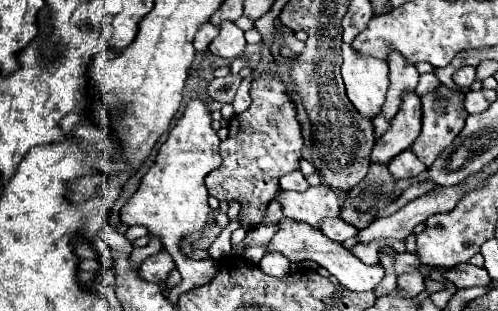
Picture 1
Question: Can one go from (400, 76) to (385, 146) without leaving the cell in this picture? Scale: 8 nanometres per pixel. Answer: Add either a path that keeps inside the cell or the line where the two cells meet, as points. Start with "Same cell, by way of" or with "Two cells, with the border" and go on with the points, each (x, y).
Two cells, with the border (376, 139), (381, 138), (389, 130), (391, 120), (399, 111), (401, 98), (406, 93), (415, 91)

